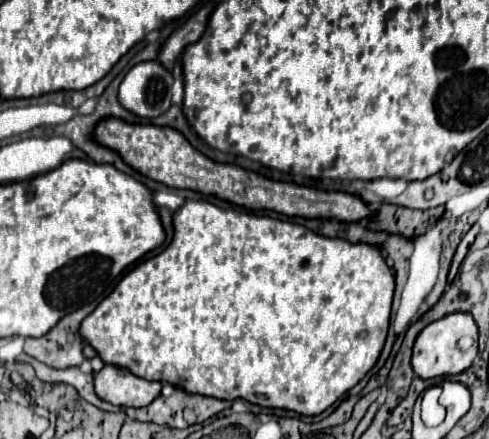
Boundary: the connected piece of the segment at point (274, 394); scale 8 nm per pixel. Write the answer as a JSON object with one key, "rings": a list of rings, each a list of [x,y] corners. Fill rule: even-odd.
{"rings":[[[186,201],[174,213],[174,239],[156,257],[134,267],[116,289],[90,313],[80,327],[82,337],[98,351],[100,359],[110,365],[124,367],[134,375],[150,381],[184,385],[188,393],[198,393],[214,399],[246,399],[254,405],[268,409],[288,409],[300,415],[320,415],[326,411],[340,395],[350,391],[378,361],[390,325],[390,307],[394,295],[394,271],[386,265],[378,245],[350,243],[340,237],[324,237],[310,231],[304,225],[272,219],[268,215],[254,215],[248,211],[222,209],[210,201]]]}

